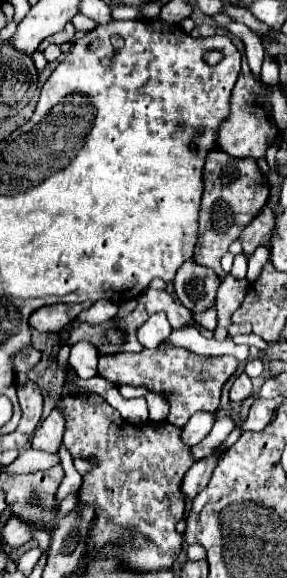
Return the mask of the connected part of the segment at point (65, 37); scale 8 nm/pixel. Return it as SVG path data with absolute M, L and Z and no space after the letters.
M66 23L64 31L60 31L60 33L52 35L48 41L50 41L50 43L70 43L70 41L74 39L74 33L76 33L74 25L72 25L72 23Z

